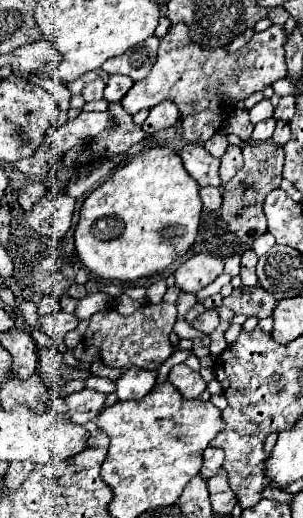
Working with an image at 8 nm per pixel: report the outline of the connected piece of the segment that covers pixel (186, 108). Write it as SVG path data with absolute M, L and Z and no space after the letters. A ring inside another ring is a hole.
M183 22L171 24L169 32L161 40L159 58L151 74L145 80L135 82L121 104L129 114L137 114L143 108L153 108L163 98L169 98L181 112L181 136L187 142L203 144L222 127L225 109L230 106L230 111L234 111L237 102L247 100L251 94L287 76L283 54L285 40L285 26L273 24L265 32L257 32L243 48L231 54L227 48L205 50L191 42L189 30Z

